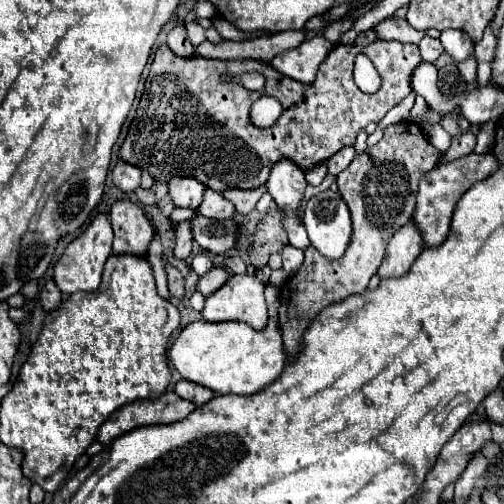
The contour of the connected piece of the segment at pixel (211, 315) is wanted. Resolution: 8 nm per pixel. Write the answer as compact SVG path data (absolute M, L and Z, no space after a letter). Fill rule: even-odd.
M231 275L221 291L207 297L203 317L211 323L241 321L251 325L255 331L263 331L269 319L263 281L255 275Z

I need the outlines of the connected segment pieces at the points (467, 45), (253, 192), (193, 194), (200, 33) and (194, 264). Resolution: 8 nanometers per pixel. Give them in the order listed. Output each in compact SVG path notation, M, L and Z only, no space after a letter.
M445 29L445 31L441 31L439 39L445 47L445 53L449 53L457 63L463 63L465 59L469 59L475 51L469 35L465 35L459 29Z
M261 185L257 189L249 189L249 191L243 191L243 189L229 189L223 193L225 199L229 199L235 209L239 213L249 213L255 209L255 203L267 193L267 185Z
M173 177L169 181L169 195L177 207L197 209L203 197L205 185L191 177Z
M187 23L185 25L187 27L187 35L189 35L189 41L197 47L197 45L201 45L207 37L205 37L205 29L199 25L199 23Z
M197 255L197 257L193 257L193 261L191 261L191 269L199 275L199 277L203 277L203 275L207 275L211 269L213 269L213 263L211 263L211 259L207 257L207 255Z

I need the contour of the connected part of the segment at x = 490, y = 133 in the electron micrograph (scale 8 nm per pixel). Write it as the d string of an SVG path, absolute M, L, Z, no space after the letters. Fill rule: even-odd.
M493 121L485 122L480 130L474 152L484 154L494 145L496 135L496 123Z

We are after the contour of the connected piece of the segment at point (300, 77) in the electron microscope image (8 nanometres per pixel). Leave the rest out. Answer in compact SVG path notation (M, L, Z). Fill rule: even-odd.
M321 35L303 41L299 47L283 51L279 55L273 57L271 65L281 71L287 77L297 79L299 83L313 83L317 69L321 65L321 61L325 59L325 55L331 51L331 45L327 39L323 39Z

